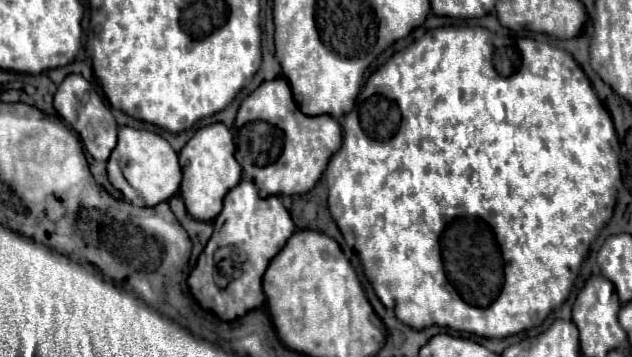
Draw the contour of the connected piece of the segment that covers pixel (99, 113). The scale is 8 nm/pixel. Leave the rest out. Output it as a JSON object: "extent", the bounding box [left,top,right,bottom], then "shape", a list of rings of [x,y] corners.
{"extent":[53,74,117,162],"shape":[[[69,74],[57,88],[55,92],[55,100],[53,100],[55,110],[61,114],[61,118],[71,124],[71,128],[81,136],[83,146],[87,148],[87,152],[97,160],[97,162],[105,162],[111,154],[111,150],[117,144],[117,124],[113,114],[109,112],[109,108],[105,108],[105,104],[101,102],[101,98],[97,96],[97,92],[91,88],[91,84],[81,76],[81,74]]]}

